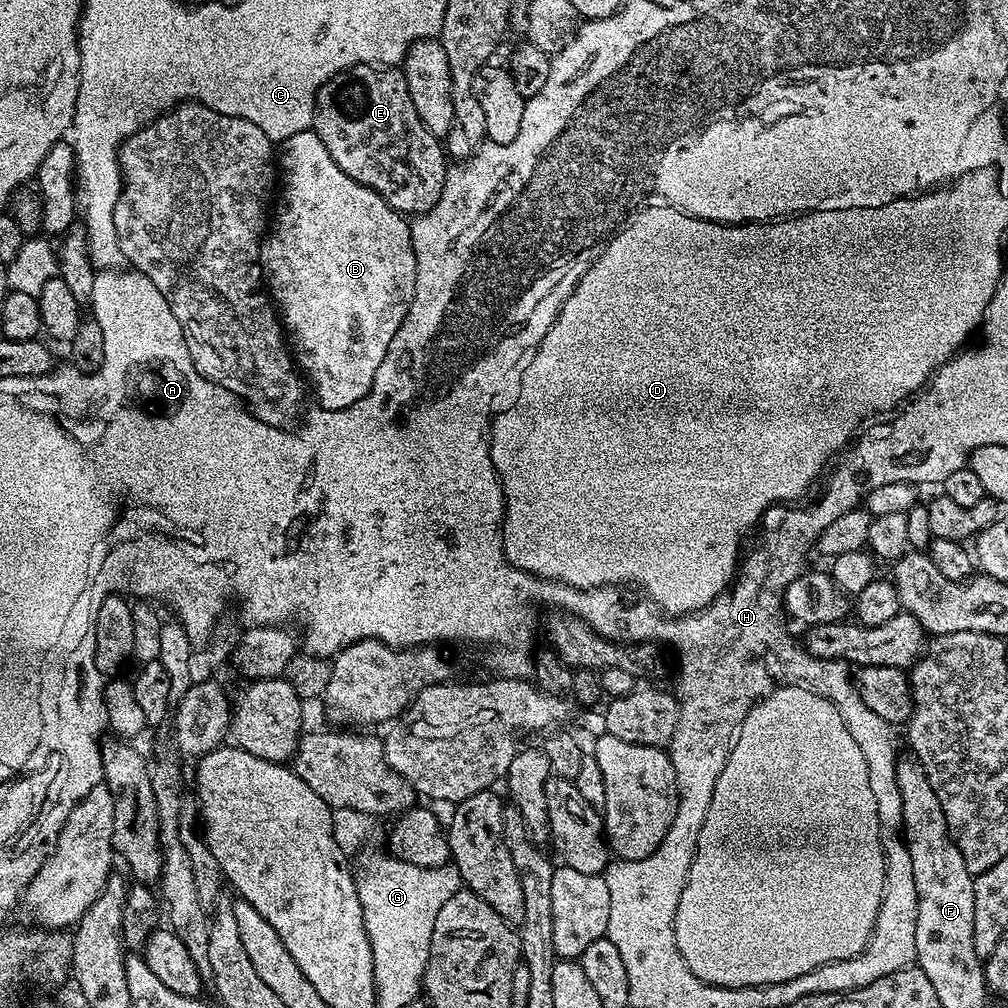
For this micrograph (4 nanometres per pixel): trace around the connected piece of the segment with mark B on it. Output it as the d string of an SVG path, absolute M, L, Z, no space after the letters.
M314 130L299 132L282 141L278 148L278 168L282 173L282 188L284 193L279 193L280 213L275 213L274 223L267 233L266 239L260 245L260 263L263 271L272 275L272 288L270 296L278 309L278 315L282 321L282 327L294 349L294 360L297 365L304 367L303 375L316 383L316 396L321 405L339 406L348 408L354 402L361 400L370 390L374 382L374 374L378 374L378 366L382 366L382 358L386 358L386 350L390 350L390 342L394 342L394 334L398 334L398 326L408 313L408 307L412 305L414 298L414 286L416 285L416 255L412 245L412 230L409 221L399 212L395 212L379 194L365 184L359 184L354 178L350 178L330 158L330 150L318 138Z

